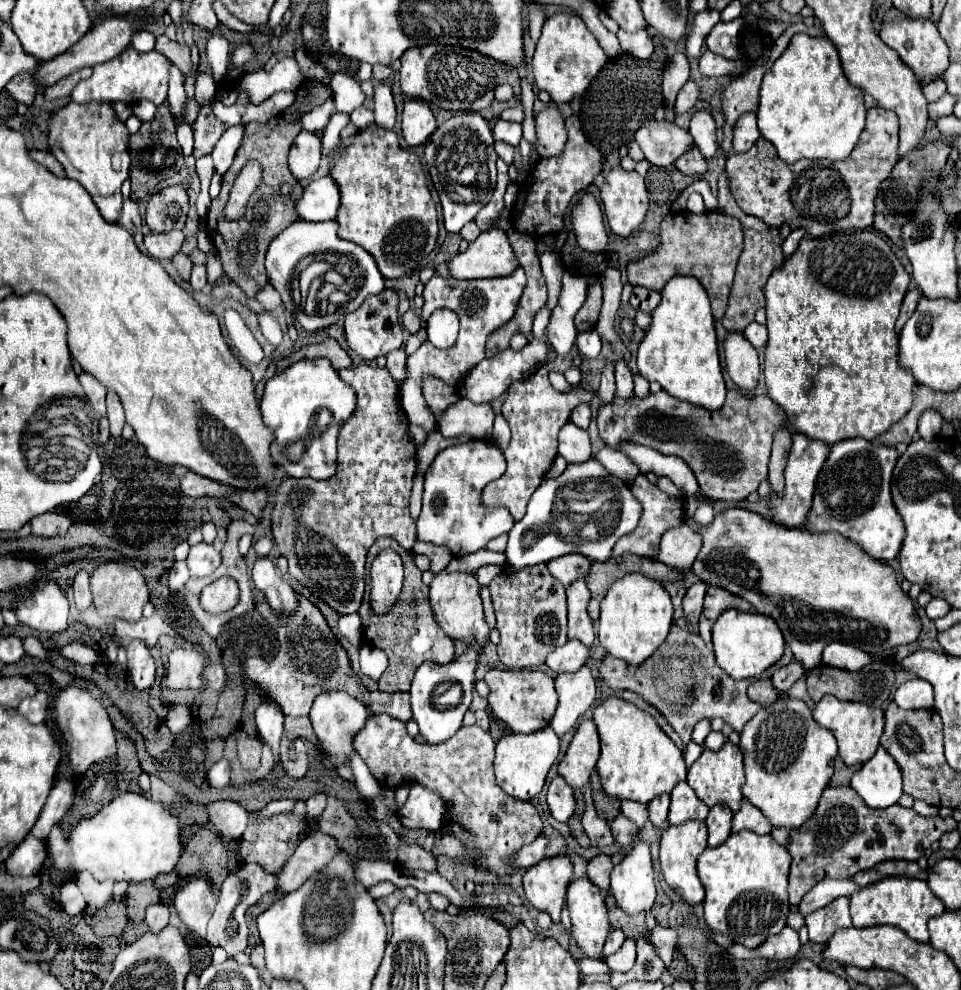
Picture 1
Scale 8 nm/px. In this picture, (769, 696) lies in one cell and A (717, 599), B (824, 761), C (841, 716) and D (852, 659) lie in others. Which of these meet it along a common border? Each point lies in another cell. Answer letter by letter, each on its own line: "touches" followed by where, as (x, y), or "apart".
A: apart
B: touches (773, 703)
C: apart
D: apart

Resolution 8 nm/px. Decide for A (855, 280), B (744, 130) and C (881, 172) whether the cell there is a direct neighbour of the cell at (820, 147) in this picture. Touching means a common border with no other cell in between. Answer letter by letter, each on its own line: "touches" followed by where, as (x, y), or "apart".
A: apart
B: touches (757, 125)
C: touches (817, 158)

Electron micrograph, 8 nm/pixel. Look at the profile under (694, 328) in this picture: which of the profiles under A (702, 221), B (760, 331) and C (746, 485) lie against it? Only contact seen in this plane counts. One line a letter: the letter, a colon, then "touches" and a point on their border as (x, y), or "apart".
A: touches (701, 285)
B: apart
C: touches (695, 403)

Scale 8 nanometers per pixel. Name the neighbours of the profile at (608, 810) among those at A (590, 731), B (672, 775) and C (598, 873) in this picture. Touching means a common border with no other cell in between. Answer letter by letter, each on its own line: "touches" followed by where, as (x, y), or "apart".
A: touches (589, 777)
B: touches (603, 788)
C: apart

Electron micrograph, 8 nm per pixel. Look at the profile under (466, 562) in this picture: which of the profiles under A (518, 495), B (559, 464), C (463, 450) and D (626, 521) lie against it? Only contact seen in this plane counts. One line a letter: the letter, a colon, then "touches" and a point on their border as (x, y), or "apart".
A: apart
B: apart
C: touches (470, 553)
D: touches (505, 558)

